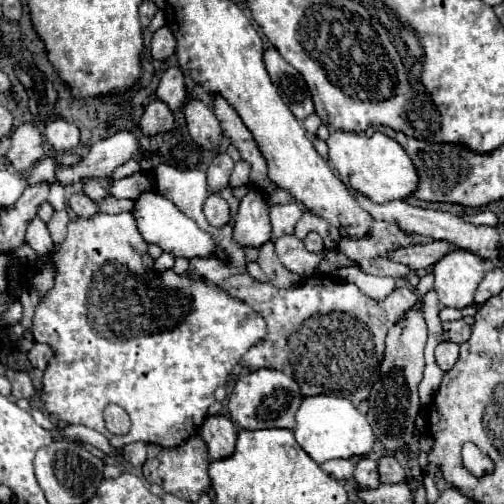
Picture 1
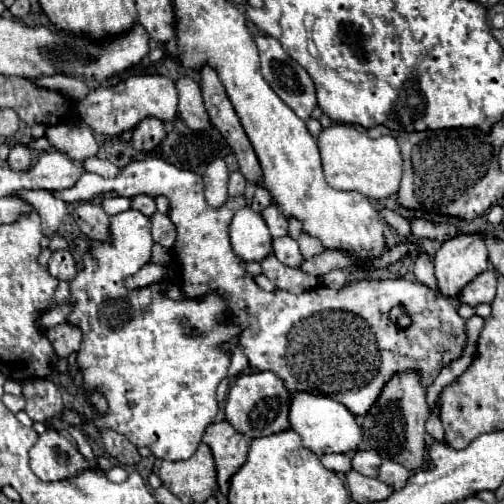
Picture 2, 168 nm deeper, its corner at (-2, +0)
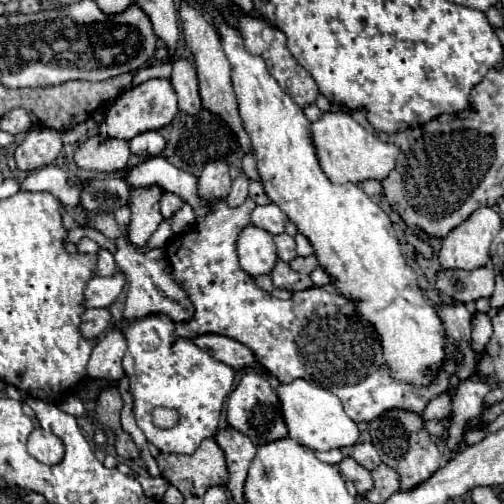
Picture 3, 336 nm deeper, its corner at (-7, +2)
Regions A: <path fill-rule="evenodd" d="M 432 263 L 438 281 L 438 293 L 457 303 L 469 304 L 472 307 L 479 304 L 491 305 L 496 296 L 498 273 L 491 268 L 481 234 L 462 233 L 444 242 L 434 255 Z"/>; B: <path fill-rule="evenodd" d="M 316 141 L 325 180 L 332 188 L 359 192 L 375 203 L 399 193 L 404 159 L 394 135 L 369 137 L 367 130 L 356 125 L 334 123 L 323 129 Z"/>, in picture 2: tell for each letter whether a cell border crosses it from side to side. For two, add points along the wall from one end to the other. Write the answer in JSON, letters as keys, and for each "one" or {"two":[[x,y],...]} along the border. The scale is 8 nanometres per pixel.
{"A":{"two":[[490,268],[482,271],[472,280],[461,291],[456,300]]},"B":"one"}

